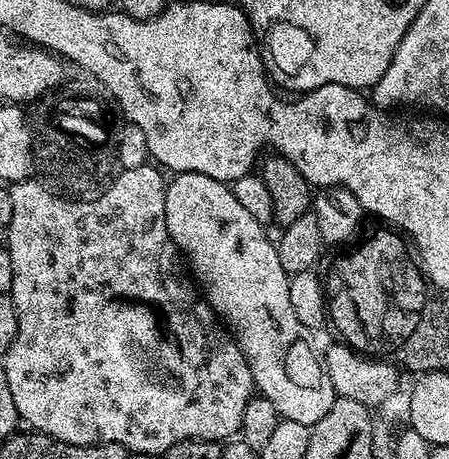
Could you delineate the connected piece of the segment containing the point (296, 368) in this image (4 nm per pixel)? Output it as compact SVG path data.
M175 174L167 182L164 194L166 227L172 242L186 258L187 268L202 290L203 300L207 301L239 343L252 372L255 392L274 403L283 420L309 427L316 425L318 419L322 419L322 415L334 407L337 394L321 354L312 353L312 345L308 342L309 330L298 323L298 315L294 315L288 286L290 274L284 270L282 263L278 263L278 251L273 238L268 238L269 230L244 210L242 203L234 199L231 188L225 182L210 179L210 175Z

